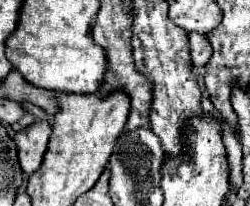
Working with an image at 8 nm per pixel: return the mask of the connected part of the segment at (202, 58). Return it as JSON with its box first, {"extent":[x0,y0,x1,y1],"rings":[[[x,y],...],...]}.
{"extent":[189,33,211,67],"rings":[[[189,33],[189,45],[191,45],[191,63],[195,67],[203,67],[211,57],[211,45],[207,37],[201,37],[201,33]]]}

